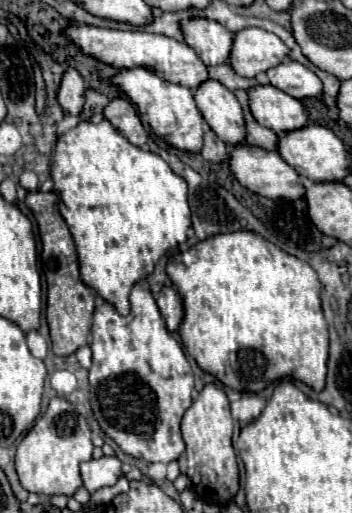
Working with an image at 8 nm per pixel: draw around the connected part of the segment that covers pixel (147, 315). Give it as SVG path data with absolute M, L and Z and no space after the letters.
M136 284L130 294L130 312L126 316L104 302L94 310L92 322L92 368L90 368L90 406L100 428L110 436L126 454L146 462L172 462L184 452L180 436L180 420L192 404L194 378L192 368L182 352L182 346L170 336L152 298L144 284Z

